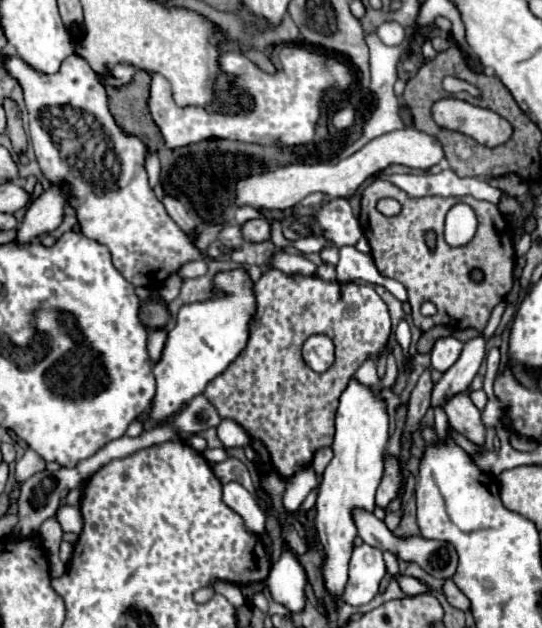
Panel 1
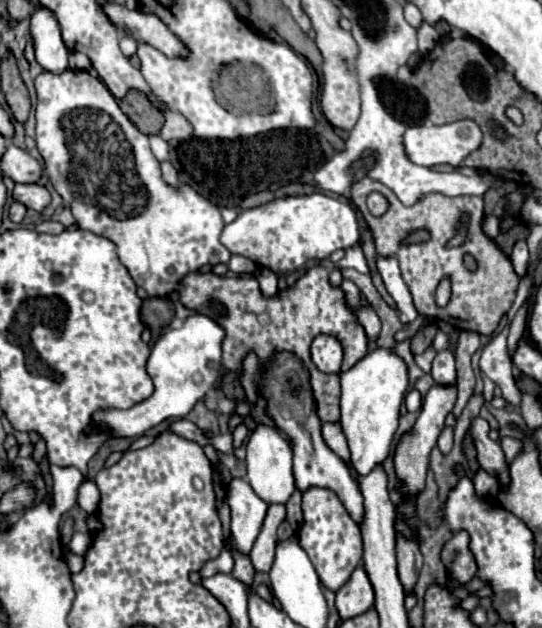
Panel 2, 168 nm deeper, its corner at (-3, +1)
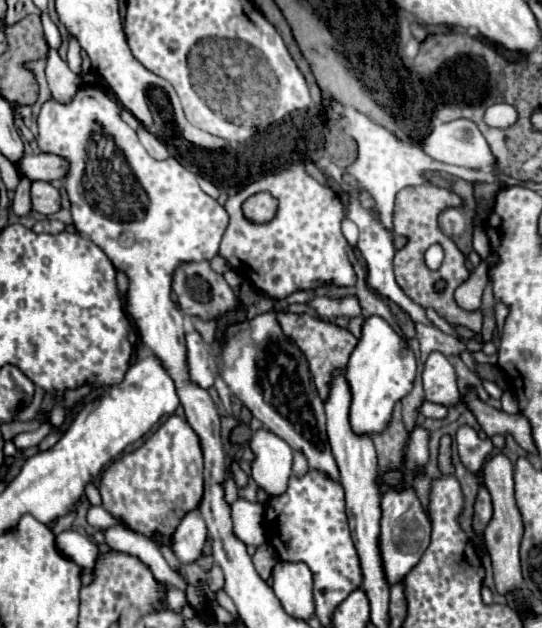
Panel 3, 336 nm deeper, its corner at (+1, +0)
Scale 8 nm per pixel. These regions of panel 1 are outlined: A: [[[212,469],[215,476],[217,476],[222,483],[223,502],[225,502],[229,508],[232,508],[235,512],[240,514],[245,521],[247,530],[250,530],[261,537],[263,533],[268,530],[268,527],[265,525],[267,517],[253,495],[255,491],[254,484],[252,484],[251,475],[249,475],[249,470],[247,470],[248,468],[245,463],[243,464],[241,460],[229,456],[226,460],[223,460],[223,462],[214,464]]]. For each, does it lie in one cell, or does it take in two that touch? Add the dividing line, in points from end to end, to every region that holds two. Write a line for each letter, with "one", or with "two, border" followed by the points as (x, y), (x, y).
A: two, border (222, 485), (227, 481), (238, 481), (252, 494)

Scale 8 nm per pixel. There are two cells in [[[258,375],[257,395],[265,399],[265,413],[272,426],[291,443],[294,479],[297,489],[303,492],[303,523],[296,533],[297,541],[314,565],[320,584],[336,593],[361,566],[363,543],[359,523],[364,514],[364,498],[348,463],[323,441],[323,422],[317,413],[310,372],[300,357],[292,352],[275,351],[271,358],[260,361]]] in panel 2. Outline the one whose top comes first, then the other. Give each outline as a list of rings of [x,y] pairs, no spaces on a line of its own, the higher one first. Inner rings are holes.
[[[275,351],[271,358],[260,361],[255,388],[259,398],[265,399],[266,416],[272,426],[283,434],[293,450],[293,474],[297,489],[306,492],[310,487],[331,489],[356,523],[362,522],[364,498],[358,483],[350,474],[348,463],[344,463],[323,441],[323,422],[317,413],[317,403],[310,383],[310,372],[295,353]]]
[[[306,489],[302,495],[301,508],[303,523],[296,533],[297,541],[314,565],[320,584],[336,593],[350,580],[354,570],[361,566],[363,543],[359,524],[350,517],[338,495],[331,489]]]

